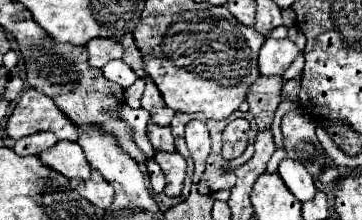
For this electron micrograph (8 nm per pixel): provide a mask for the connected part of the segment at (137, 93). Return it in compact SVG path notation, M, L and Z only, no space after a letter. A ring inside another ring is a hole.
M137 79L131 87L125 89L125 103L127 103L129 107L141 107L143 87L145 87L145 81L143 81L143 79Z

